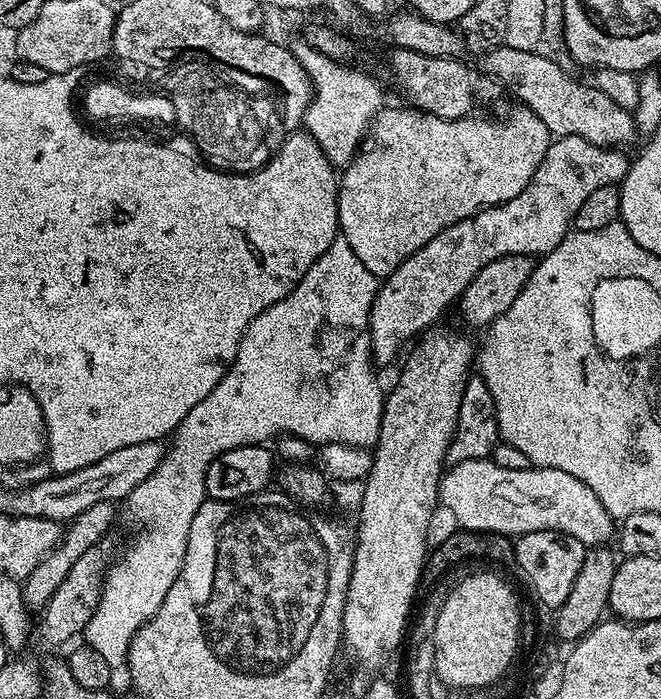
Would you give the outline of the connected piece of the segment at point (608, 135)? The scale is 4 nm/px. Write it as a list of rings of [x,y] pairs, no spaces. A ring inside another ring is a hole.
[[[501,46],[483,53],[482,60],[484,60],[484,64],[482,63],[484,75],[496,81],[505,93],[513,92],[520,99],[517,101],[523,107],[538,114],[538,118],[542,118],[542,126],[546,126],[546,130],[552,133],[553,137],[582,137],[592,145],[615,148],[623,147],[622,144],[636,138],[635,117],[630,112],[622,110],[616,102],[611,101],[595,86],[588,84],[586,87],[576,82],[568,76],[570,74],[564,68],[554,63],[549,56],[545,56],[543,51],[527,52],[526,50],[514,50]]]

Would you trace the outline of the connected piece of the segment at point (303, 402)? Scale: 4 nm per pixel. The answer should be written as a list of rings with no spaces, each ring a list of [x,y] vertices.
[[[338,238],[330,250],[306,270],[302,282],[298,282],[286,298],[274,302],[274,306],[253,318],[244,331],[236,361],[228,367],[228,373],[214,390],[210,390],[210,394],[206,394],[206,398],[202,398],[202,402],[198,402],[198,406],[194,406],[194,410],[190,410],[190,414],[186,414],[186,418],[182,418],[171,437],[172,448],[170,444],[154,474],[150,474],[142,486],[134,486],[126,507],[133,526],[140,533],[133,538],[124,557],[121,560],[119,557],[109,567],[98,606],[82,633],[83,643],[98,650],[99,656],[106,658],[113,670],[127,661],[128,647],[136,637],[136,631],[162,606],[170,586],[174,586],[174,578],[178,578],[186,554],[190,522],[194,522],[198,506],[202,506],[206,499],[204,479],[210,461],[223,452],[247,444],[267,445],[268,439],[279,432],[309,440],[315,446],[349,444],[371,449],[375,445],[385,398],[372,373],[374,364],[368,338],[368,319],[377,287],[378,278],[358,262],[358,254],[350,250],[348,243]]]

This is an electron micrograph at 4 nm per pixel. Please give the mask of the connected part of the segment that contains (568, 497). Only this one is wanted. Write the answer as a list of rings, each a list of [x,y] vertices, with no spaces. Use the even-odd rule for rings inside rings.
[[[467,460],[451,465],[440,477],[439,503],[457,520],[459,527],[466,532],[493,532],[509,538],[530,534],[534,530],[554,530],[578,538],[585,546],[604,546],[614,536],[614,518],[598,502],[592,490],[566,470],[538,468],[526,470],[506,470],[487,460]]]

